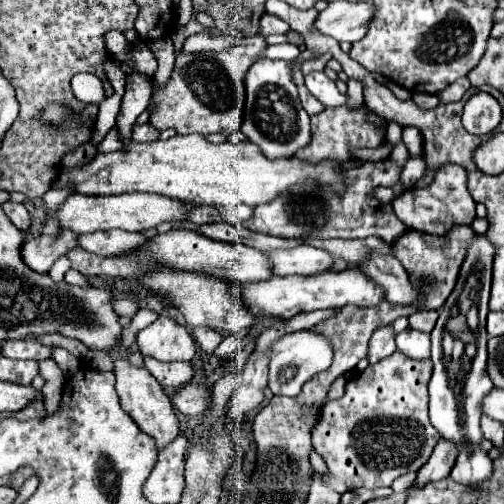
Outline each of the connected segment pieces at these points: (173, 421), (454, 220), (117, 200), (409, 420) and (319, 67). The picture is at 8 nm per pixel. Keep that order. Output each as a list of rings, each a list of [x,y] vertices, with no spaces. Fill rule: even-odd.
[[[116,360],[114,362],[114,374],[116,374],[116,392],[120,396],[120,404],[122,410],[138,424],[138,428],[148,434],[150,438],[154,438],[156,448],[164,450],[166,444],[170,444],[180,428],[178,428],[178,416],[172,410],[172,404],[168,400],[168,396],[164,394],[162,386],[156,382],[156,378],[152,374],[146,372],[146,368],[134,368],[132,364],[124,362],[124,360]]]
[[[446,164],[438,168],[430,186],[422,190],[402,192],[394,202],[394,214],[414,230],[426,230],[430,234],[446,234],[456,224],[470,224],[476,218],[476,203],[467,188],[467,172],[458,164]]]
[[[70,194],[56,210],[44,208],[44,218],[54,218],[60,228],[72,230],[74,234],[92,234],[96,230],[128,230],[140,232],[146,228],[156,228],[164,220],[186,220],[186,214],[192,206],[160,196],[160,194],[118,194],[118,196],[84,196]]]
[[[394,352],[348,380],[342,398],[324,404],[312,430],[312,446],[328,466],[326,484],[340,494],[356,488],[390,486],[398,476],[418,472],[428,462],[440,440],[428,418],[430,376],[430,360],[418,362]]]
[[[324,54],[324,56],[316,59],[306,60],[304,64],[302,64],[302,70],[304,70],[304,74],[308,74],[308,72],[312,72],[312,70],[323,71],[328,60],[330,60],[330,54]]]

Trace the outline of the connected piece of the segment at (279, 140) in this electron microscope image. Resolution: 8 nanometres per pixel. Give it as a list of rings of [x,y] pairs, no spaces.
[[[270,58],[256,62],[246,72],[246,92],[248,102],[242,118],[242,132],[250,142],[260,146],[266,158],[290,158],[296,154],[296,150],[310,144],[310,116],[306,110],[302,110],[296,84],[290,78],[290,62]]]

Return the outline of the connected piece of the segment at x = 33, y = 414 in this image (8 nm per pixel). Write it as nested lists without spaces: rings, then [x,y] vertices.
[[[38,396],[34,402],[30,402],[26,408],[14,412],[14,416],[18,416],[20,420],[28,420],[28,418],[42,418],[46,414],[46,408],[44,408],[44,402],[42,402],[42,396]]]

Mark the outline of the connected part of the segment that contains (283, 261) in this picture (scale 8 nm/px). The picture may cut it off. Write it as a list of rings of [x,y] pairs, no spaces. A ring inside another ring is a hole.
[[[306,244],[290,250],[272,250],[266,254],[272,262],[272,274],[276,276],[288,276],[288,274],[310,276],[316,272],[324,272],[332,264],[330,262],[332,256],[326,254],[326,250]]]

